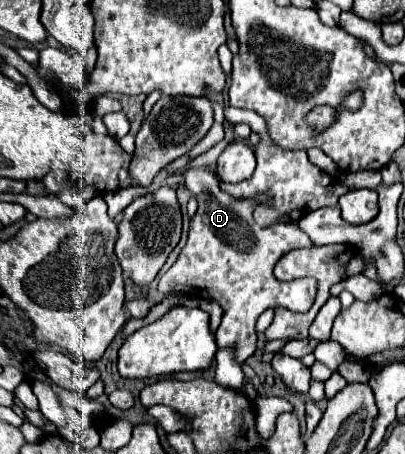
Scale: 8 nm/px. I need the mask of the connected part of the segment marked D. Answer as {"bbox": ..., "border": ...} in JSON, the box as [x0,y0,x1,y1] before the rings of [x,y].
{"bbox":[158,167,317,363],"border":[[[195,167],[183,173],[187,189],[197,197],[199,209],[191,219],[189,239],[181,251],[177,263],[163,275],[158,287],[171,287],[171,293],[183,291],[183,295],[197,295],[199,299],[215,299],[223,307],[223,319],[217,329],[219,347],[235,347],[237,361],[243,363],[257,349],[257,317],[269,307],[287,307],[291,311],[309,311],[313,305],[317,283],[304,277],[281,283],[273,277],[273,265],[291,249],[313,247],[313,241],[299,229],[297,221],[273,223],[261,227],[253,221],[253,213],[265,197],[253,197],[253,201],[241,201],[227,195],[209,167]]]}

